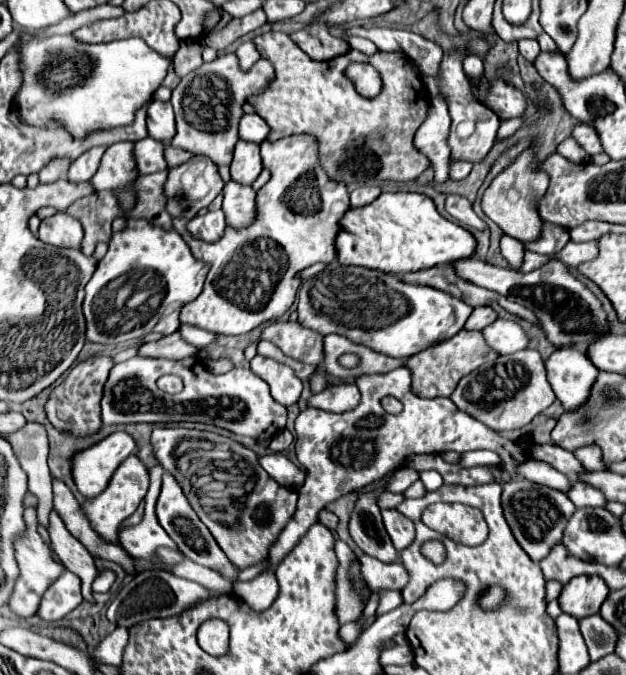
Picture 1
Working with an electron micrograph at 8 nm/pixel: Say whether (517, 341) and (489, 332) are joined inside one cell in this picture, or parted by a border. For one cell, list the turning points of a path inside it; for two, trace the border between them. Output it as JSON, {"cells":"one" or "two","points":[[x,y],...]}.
{"cells":"one","points":[[503,329]]}

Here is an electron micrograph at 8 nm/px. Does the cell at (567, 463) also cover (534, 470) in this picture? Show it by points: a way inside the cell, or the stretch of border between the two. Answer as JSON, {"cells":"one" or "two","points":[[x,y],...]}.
{"cells":"two","points":[[530,457],[539,460],[539,462],[546,462],[556,471],[574,480]]}

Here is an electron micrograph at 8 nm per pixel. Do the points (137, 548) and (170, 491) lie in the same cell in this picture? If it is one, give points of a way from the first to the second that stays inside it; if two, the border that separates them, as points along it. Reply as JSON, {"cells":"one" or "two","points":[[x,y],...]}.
{"cells":"two","points":[[164,473],[161,491],[156,503],[156,515],[163,530],[175,542],[176,549]]}

